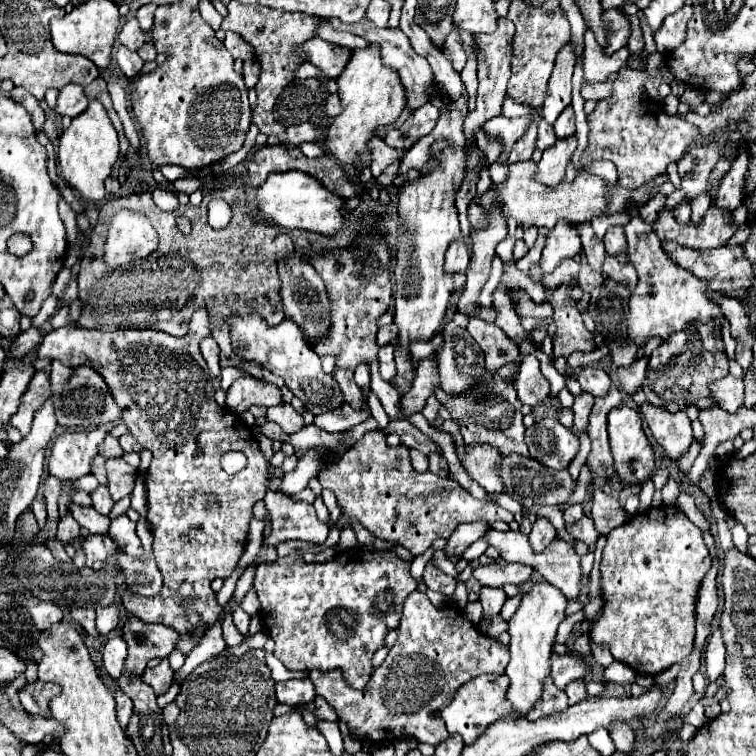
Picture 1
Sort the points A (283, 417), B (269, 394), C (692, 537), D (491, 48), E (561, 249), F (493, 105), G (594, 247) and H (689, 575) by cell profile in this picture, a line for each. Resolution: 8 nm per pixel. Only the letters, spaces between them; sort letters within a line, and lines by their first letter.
A
B
C H
D F
E
G

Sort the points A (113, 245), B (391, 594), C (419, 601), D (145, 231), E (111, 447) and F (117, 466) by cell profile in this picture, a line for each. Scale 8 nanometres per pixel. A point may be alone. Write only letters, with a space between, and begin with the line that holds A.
A D
B
C
E
F

